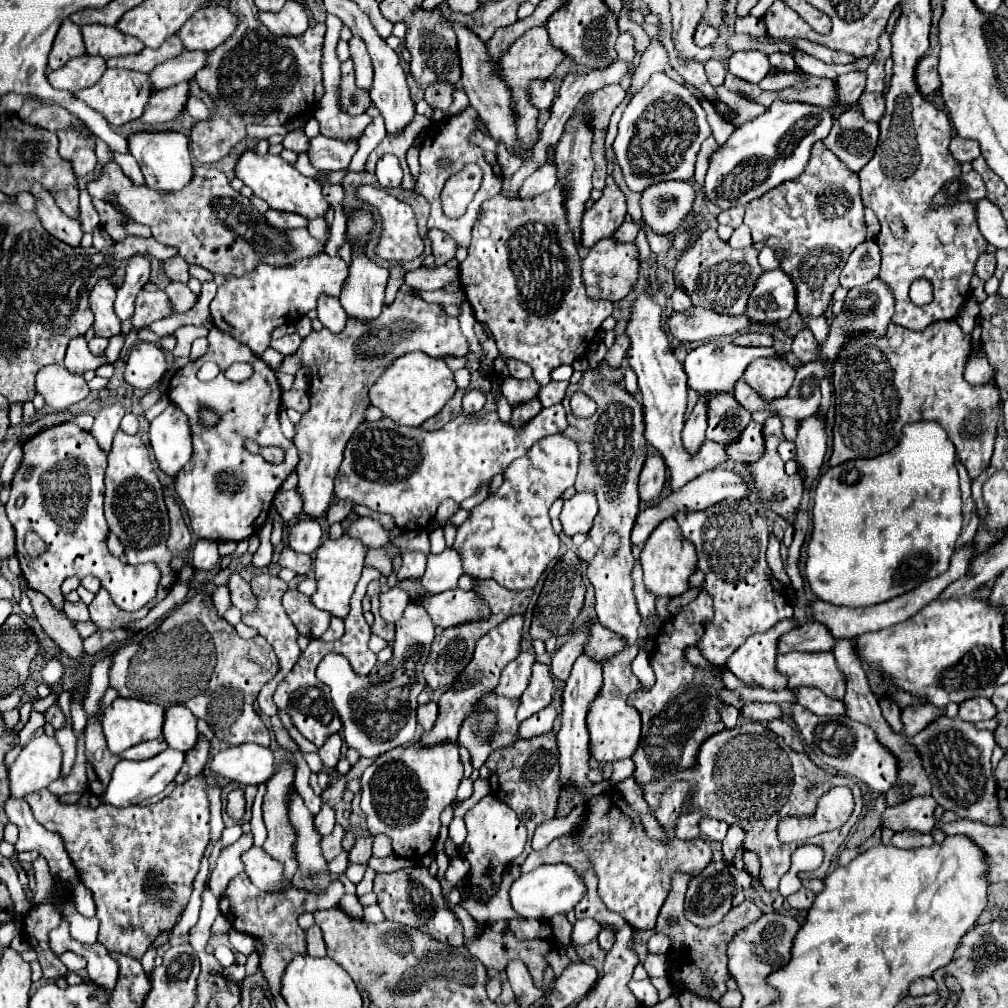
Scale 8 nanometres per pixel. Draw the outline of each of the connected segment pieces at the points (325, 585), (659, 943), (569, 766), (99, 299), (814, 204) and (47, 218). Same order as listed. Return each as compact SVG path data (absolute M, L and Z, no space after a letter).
M342 535L340 539L326 539L314 553L314 573L316 573L318 591L316 595L312 595L312 603L334 617L340 619L346 617L350 609L350 597L362 573L362 563L364 563L364 545L360 539L348 535Z
M654 935L650 941L648 941L648 953L654 953L654 955L664 955L668 951L668 945L670 945L670 939L666 935Z
M580 655L572 667L572 673L566 681L564 687L564 713L562 713L562 727L558 731L558 751L560 751L560 783L564 785L566 779L574 779L586 793L586 801L594 795L600 795L602 791L608 789L608 783L600 783L600 785L592 785L586 779L588 773L588 729L586 729L586 715L588 715L588 707L590 703L596 699L596 693L602 685L602 665L596 663L592 657Z
M100 279L90 293L90 309L94 311L96 337L114 337L120 333L120 319L114 311L116 287L110 279Z
M822 141L812 147L812 161L808 169L798 179L784 181L776 189L770 189L756 201L746 205L744 223L752 231L752 241L764 241L772 249L784 249L788 255L780 263L780 267L792 277L796 291L798 291L798 313L802 317L814 315L820 317L824 309L830 305L834 291L840 287L840 273L844 261L848 261L852 249L866 241L866 225L862 213L862 199L860 199L860 181L858 175L852 173L832 151L826 149Z
M32 185L32 197L36 201L36 215L42 223L42 227L56 239L76 247L80 245L80 239L82 239L82 227L80 227L80 221L72 221L70 217L66 217L58 205L54 203L54 199L44 199L36 193L36 185Z

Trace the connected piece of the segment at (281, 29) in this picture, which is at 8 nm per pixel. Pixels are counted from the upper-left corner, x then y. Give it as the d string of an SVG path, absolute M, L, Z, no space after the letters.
M286 1L286 5L272 13L272 11L260 11L260 21L278 35L300 35L308 29L308 15L302 3L298 1Z

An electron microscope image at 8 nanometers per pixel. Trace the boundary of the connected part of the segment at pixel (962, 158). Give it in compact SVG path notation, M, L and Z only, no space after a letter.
M954 137L950 143L950 153L960 163L972 163L980 157L980 145L976 145L976 141Z

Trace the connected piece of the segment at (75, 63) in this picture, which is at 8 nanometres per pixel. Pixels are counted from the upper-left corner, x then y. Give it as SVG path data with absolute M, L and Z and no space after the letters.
M82 55L72 61L68 61L64 67L50 71L48 81L54 89L64 89L70 93L76 93L84 87L92 87L106 71L106 59Z

